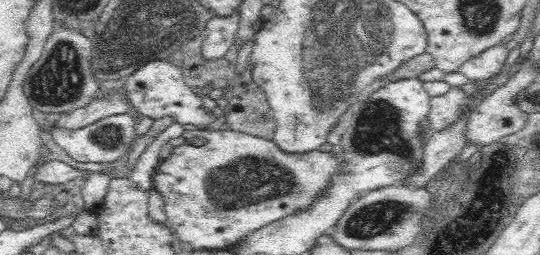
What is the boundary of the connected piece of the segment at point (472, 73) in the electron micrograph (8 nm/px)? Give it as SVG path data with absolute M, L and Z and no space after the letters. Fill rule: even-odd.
M503 45L488 47L482 52L458 67L458 71L462 71L470 81L488 81L490 78L498 76L504 69L502 67L509 55L509 49Z

